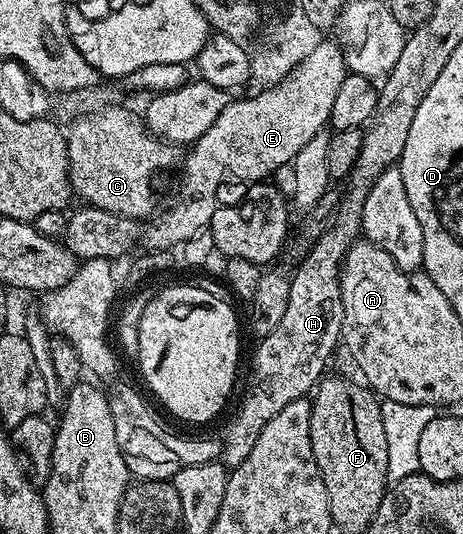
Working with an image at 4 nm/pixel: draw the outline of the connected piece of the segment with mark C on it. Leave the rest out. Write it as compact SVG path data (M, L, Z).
M108 105L97 113L88 113L80 117L72 126L67 126L68 139L68 178L72 184L72 192L81 197L85 206L117 213L120 217L141 219L148 212L151 214L157 208L156 197L152 194L152 180L156 173L163 169L177 168L182 157L181 146L165 143L159 137L148 132L144 122L136 117L124 105Z

